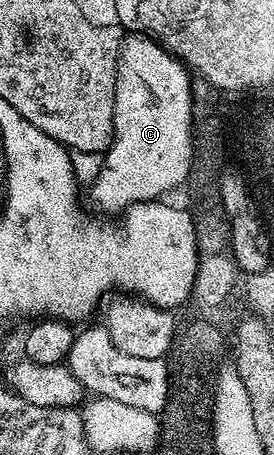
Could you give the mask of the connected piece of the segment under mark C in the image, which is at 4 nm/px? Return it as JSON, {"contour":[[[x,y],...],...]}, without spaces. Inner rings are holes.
{"contour":[[[128,32],[120,39],[114,132],[104,155],[104,167],[90,183],[92,202],[104,216],[120,216],[136,202],[150,202],[188,181],[192,160],[193,75],[155,37]]]}

